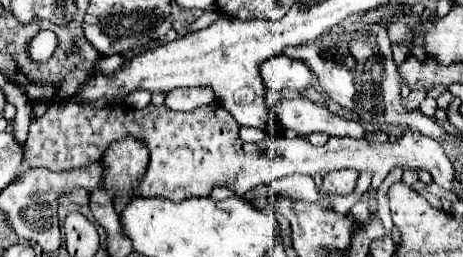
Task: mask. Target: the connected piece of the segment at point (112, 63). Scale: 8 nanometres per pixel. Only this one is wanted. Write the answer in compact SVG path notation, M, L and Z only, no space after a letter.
M123 54L107 56L107 58L103 58L103 60L97 64L97 72L109 74L109 72L115 72L115 70L119 70L123 64L125 64L125 56L123 56Z

